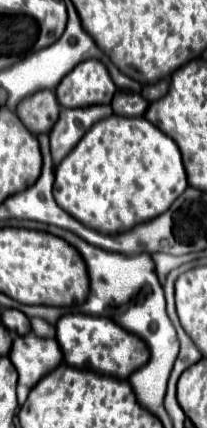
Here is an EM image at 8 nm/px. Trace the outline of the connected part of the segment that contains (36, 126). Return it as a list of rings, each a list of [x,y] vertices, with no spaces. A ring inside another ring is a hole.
[[[37,91],[17,105],[17,117],[33,133],[49,133],[59,119],[59,103],[55,91]]]

